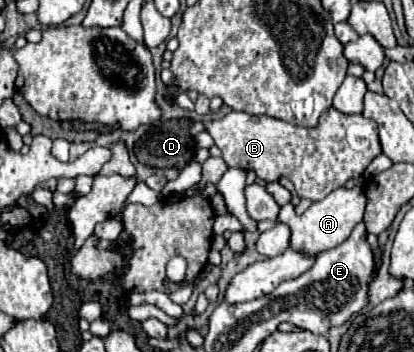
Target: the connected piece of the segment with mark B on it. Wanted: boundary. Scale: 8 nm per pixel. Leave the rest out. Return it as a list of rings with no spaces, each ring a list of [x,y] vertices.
[[[329,107],[317,127],[299,127],[267,115],[249,115],[231,111],[223,119],[205,123],[207,131],[215,139],[215,145],[223,153],[227,167],[239,167],[243,171],[253,169],[263,181],[277,181],[277,177],[289,177],[299,197],[321,201],[331,191],[343,187],[349,179],[363,175],[367,165],[381,153],[377,137],[377,123],[373,119],[357,115],[345,115],[335,107]]]

